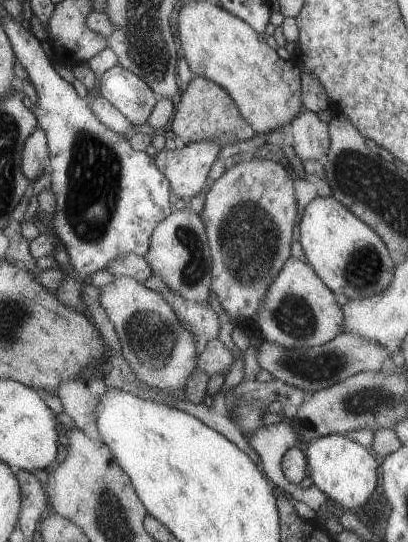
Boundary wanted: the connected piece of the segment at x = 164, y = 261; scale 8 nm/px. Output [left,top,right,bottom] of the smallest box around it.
[144,203,213,303]

